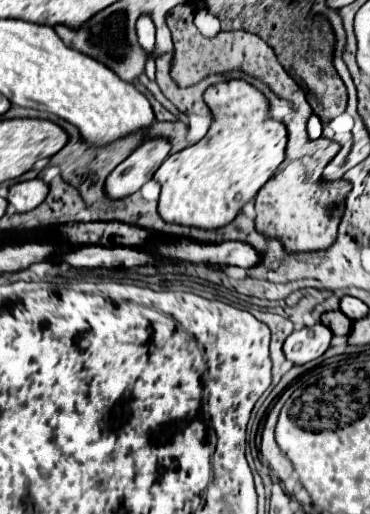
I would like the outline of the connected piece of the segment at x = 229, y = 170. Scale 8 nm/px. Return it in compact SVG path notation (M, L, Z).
M230 79L208 87L204 91L204 103L212 113L212 125L208 133L196 145L172 153L158 167L154 179L158 179L158 183L162 185L158 213L164 221L200 229L218 229L220 225L228 225L228 221L232 221L232 217L240 213L244 203L256 197L258 189L268 181L268 177L272 177L276 167L284 161L288 131L282 121L276 121L268 115L270 101L266 99L266 95L244 79Z

